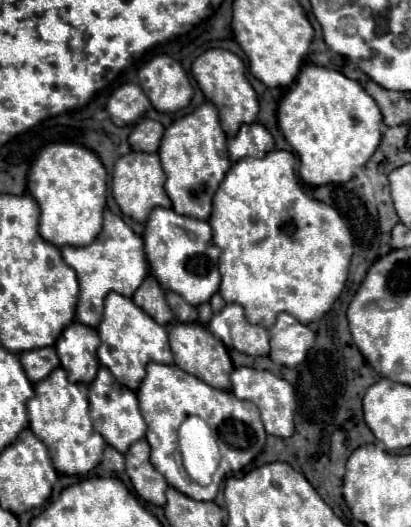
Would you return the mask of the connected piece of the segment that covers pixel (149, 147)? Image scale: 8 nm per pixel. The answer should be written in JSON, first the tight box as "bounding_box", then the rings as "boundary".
{"bounding_box":[128,118,164,152],"boundary":[[[142,118],[132,130],[132,134],[128,136],[128,142],[136,152],[156,152],[160,146],[162,134],[164,134],[164,126],[160,122]]]}

